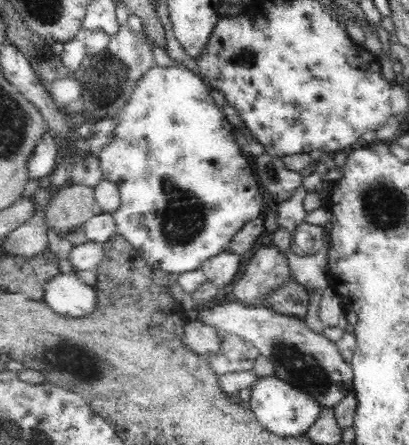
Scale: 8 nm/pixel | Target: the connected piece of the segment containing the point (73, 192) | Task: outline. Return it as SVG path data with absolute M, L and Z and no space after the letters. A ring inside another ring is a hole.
M72 184L55 190L45 206L46 226L64 237L77 229L91 217L101 215L103 210L95 200L95 188Z

